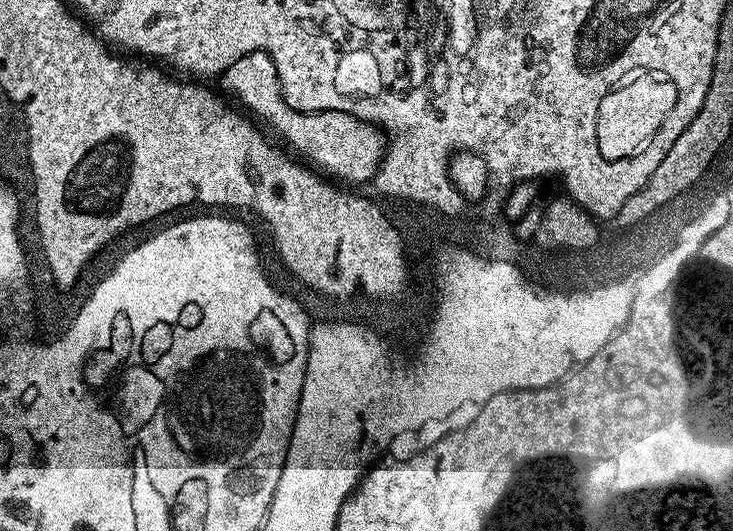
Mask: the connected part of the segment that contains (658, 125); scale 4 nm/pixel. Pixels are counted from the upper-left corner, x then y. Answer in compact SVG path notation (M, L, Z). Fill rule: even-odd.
M647 70L637 71L627 79L608 89L608 93L598 102L598 118L596 119L596 145L607 160L627 160L630 156L637 156L652 141L654 134L658 134L665 127L668 116L674 113L676 101L676 87L668 76L661 76L658 72Z

